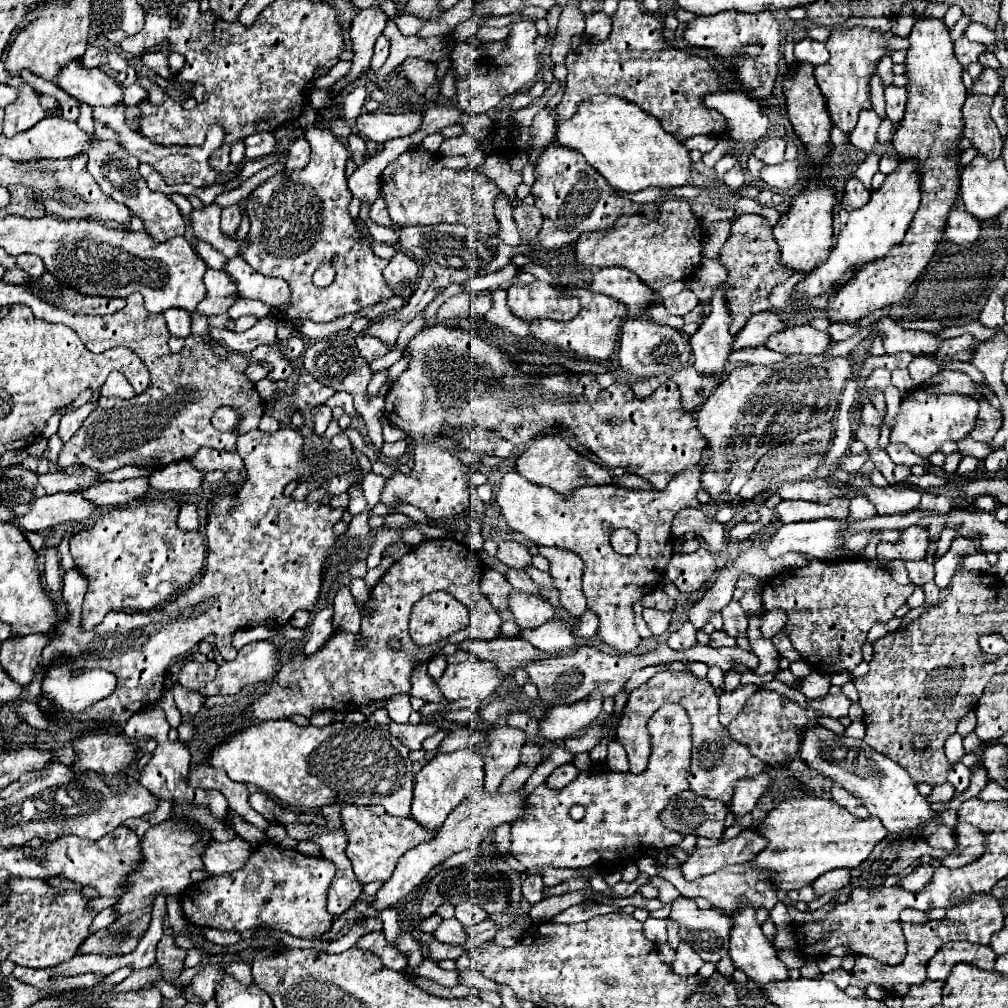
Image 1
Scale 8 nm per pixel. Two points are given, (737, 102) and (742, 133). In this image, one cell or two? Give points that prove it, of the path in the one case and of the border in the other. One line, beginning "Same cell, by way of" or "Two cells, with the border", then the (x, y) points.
Same cell, by way of (744, 118)

